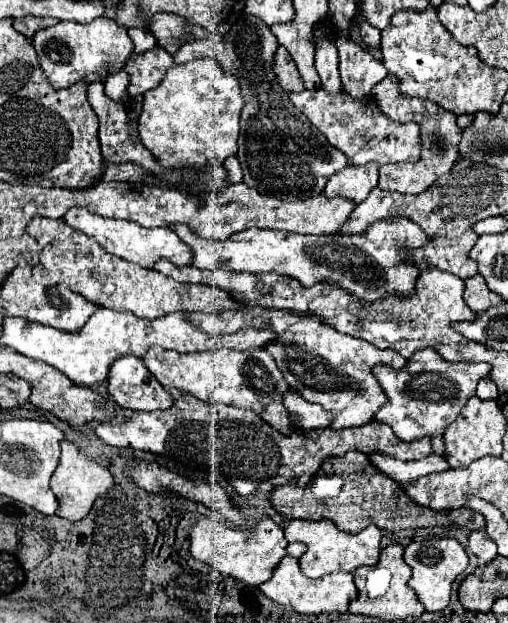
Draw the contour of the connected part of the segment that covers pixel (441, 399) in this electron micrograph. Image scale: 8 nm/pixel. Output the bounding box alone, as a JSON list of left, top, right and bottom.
[375,348,491,454]

